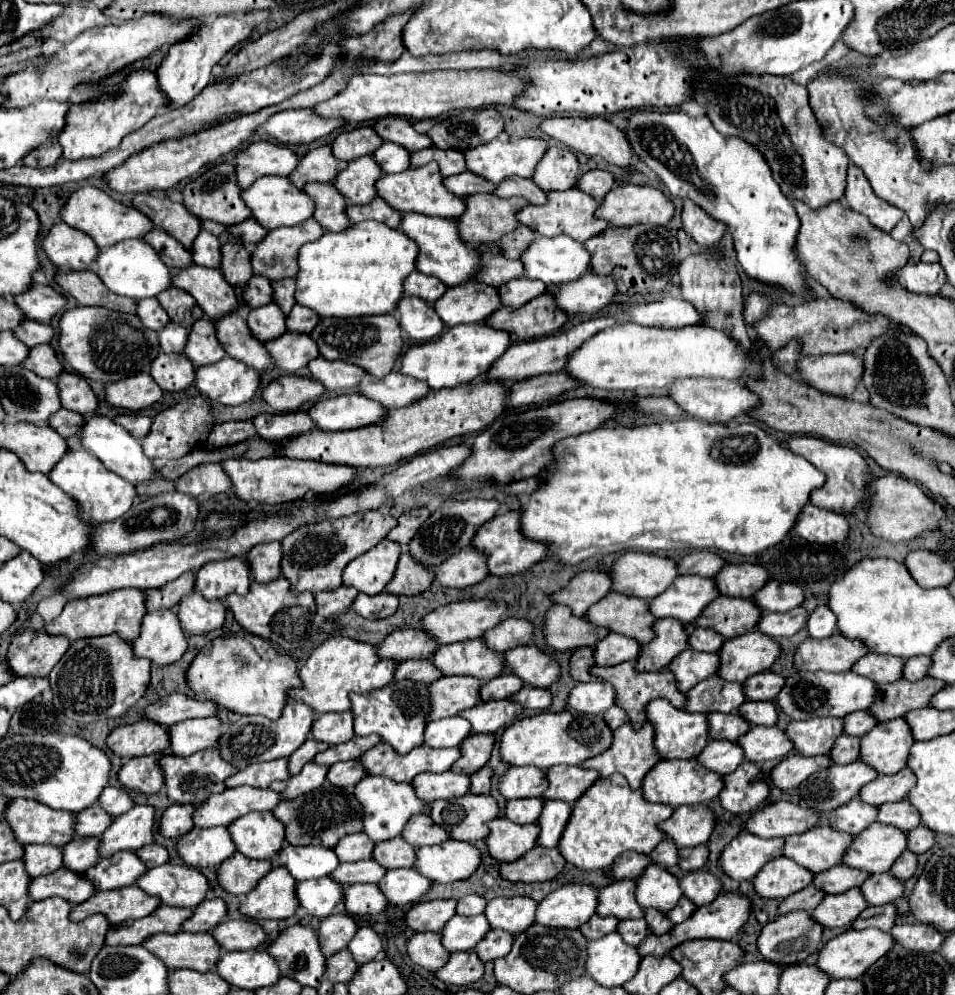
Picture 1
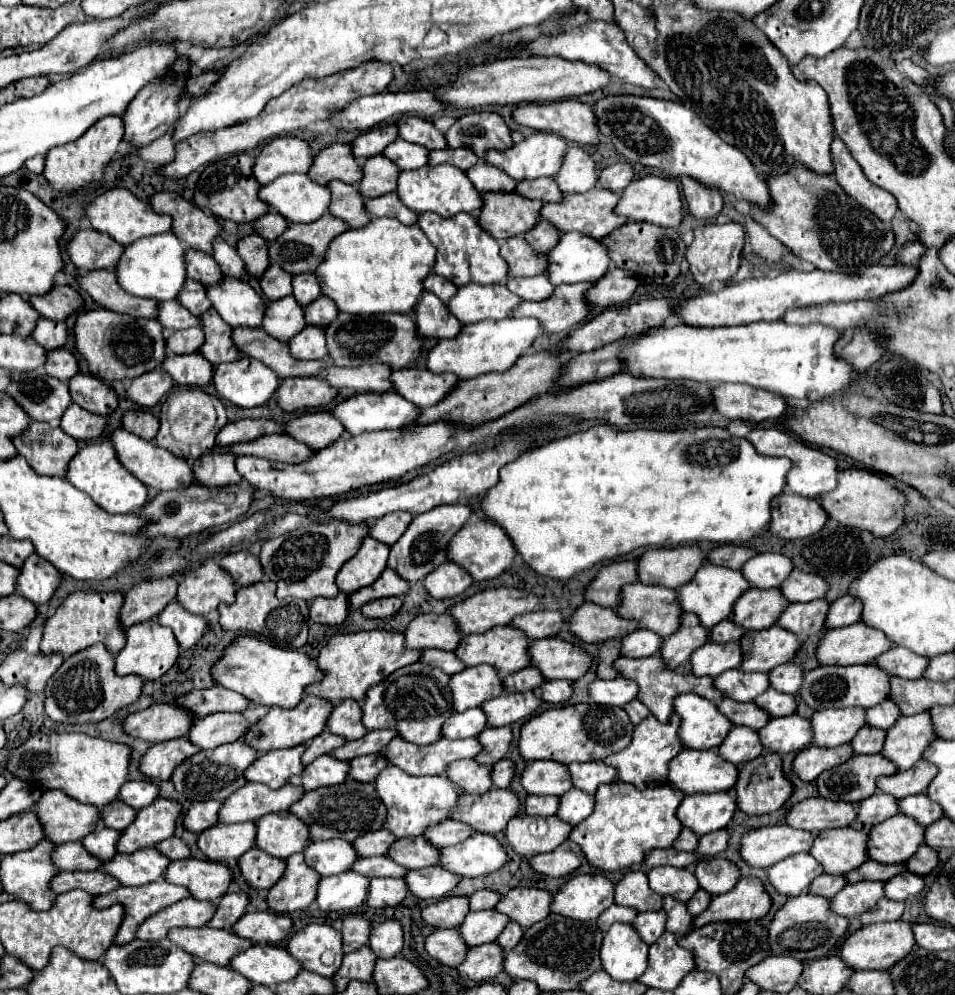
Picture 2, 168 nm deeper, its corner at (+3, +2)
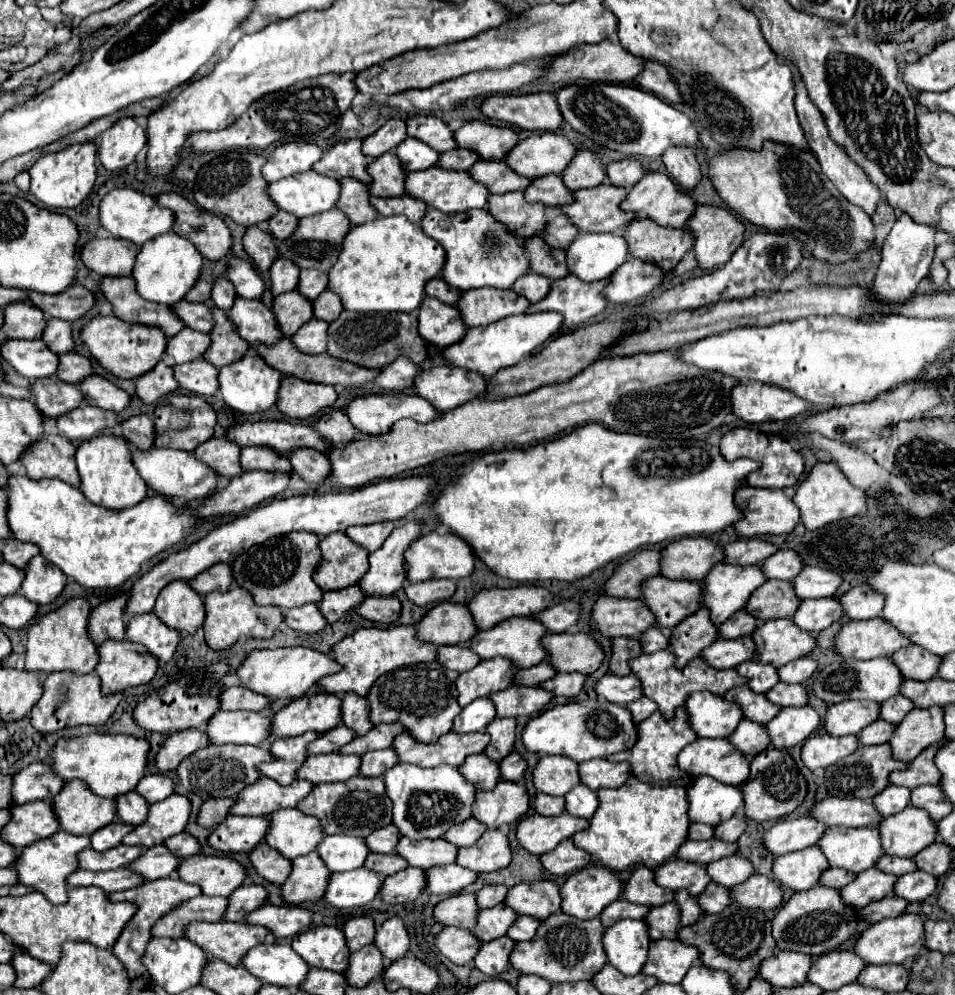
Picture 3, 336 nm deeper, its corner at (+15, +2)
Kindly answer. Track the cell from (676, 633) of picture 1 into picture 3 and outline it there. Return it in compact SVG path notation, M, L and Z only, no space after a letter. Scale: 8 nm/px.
M704 607L694 615L686 617L674 627L672 633L672 653L676 655L676 667L686 667L692 659L712 645L718 637L718 627L710 619L710 611Z

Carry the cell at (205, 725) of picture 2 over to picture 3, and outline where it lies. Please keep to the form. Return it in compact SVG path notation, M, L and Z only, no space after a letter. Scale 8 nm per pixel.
M220 711L206 727L212 743L248 743L262 745L270 741L272 719L256 711Z

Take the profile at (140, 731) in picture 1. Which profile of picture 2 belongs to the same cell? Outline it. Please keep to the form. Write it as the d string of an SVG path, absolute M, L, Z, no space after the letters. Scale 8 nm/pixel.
M158 703L158 705L150 705L144 711L128 715L122 727L132 737L144 739L148 743L162 743L162 741L184 737L190 729L190 723L192 723L192 715L186 709Z

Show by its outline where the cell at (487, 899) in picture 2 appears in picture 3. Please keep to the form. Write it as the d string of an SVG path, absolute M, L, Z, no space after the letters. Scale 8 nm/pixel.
M486 885L482 887L476 895L478 895L478 905L480 909L488 909L494 905L500 905L506 899L508 887L506 885Z

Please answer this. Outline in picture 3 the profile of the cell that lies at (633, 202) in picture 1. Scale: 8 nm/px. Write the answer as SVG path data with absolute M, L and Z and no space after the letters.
M646 173L630 189L622 209L652 217L660 225L684 227L696 209L696 201L668 175Z

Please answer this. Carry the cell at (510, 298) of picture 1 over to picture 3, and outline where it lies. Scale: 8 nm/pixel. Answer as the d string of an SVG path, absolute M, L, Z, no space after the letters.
M528 273L528 275L520 277L520 281L516 281L516 285L512 289L516 289L516 293L520 293L522 297L528 297L530 303L538 303L542 297L548 295L550 285L552 285L552 281L548 281L548 277Z

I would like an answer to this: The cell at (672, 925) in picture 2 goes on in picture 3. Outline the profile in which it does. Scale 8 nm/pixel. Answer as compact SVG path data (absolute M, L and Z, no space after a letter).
M680 889L680 891L676 891L676 899L674 899L678 905L680 905L680 909L682 909L682 925L692 925L692 923L696 923L702 915L704 915L704 911L702 911L702 907L698 905L698 901L696 901L696 897L692 897L686 889Z

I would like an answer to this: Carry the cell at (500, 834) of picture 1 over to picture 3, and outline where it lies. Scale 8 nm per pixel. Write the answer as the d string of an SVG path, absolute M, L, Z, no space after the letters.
M568 813L544 817L532 815L520 821L518 825L518 843L534 855L542 855L552 851L562 839L570 839L574 833L584 831L590 825L588 819L572 817Z

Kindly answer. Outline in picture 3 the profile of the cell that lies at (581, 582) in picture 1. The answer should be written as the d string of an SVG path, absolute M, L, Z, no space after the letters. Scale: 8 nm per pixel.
M646 549L634 555L630 561L622 563L614 575L608 579L604 593L612 597L630 597L640 599L642 597L642 583L648 577L654 577L660 573L660 559L662 553L656 549Z

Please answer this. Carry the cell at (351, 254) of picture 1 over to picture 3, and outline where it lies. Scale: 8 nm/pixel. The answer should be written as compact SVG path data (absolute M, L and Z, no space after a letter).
M404 215L378 217L372 223L350 229L336 265L328 271L328 287L340 295L348 311L412 313L420 309L426 297L426 283L442 273L444 263L446 251L420 225L410 223Z

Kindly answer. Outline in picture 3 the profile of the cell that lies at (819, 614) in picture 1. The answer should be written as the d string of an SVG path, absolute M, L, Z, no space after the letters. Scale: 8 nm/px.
M858 585L850 589L846 595L840 597L844 605L844 615L858 621L858 619L872 619L878 617L884 609L884 595L874 591L870 585Z

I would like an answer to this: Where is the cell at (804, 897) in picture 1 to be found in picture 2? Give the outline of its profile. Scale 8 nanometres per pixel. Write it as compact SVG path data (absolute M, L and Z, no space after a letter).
M820 875L816 877L810 887L808 887L808 893L814 893L814 895L820 895L820 897L834 897L842 887L846 885L844 877L842 875Z

